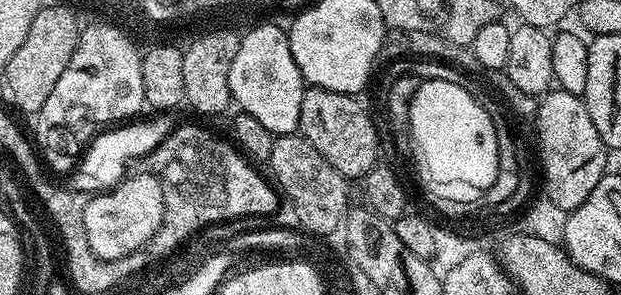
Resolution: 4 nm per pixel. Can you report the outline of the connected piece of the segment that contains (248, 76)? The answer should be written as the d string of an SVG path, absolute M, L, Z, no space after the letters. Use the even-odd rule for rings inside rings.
M258 25L245 34L241 34L236 59L232 59L232 67L228 71L228 87L233 104L241 112L260 119L264 127L275 135L294 135L298 133L300 123L300 103L304 92L304 82L300 75L300 67L296 67L296 59L292 59L292 49L287 30L278 25Z

